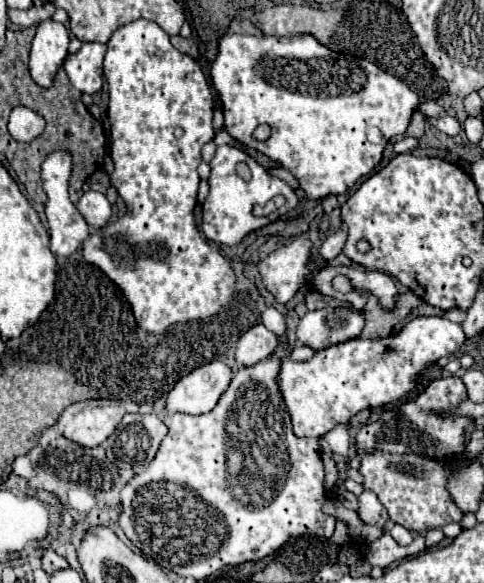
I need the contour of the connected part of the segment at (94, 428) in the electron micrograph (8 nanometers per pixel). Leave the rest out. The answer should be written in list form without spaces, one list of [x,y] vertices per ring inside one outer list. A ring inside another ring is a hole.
[[[107,399],[107,401],[83,401],[83,403],[73,403],[69,405],[63,415],[57,421],[57,431],[65,435],[67,439],[79,443],[81,447],[97,447],[101,445],[121,423],[125,413],[137,413],[139,405],[133,401],[117,401],[117,399]]]

